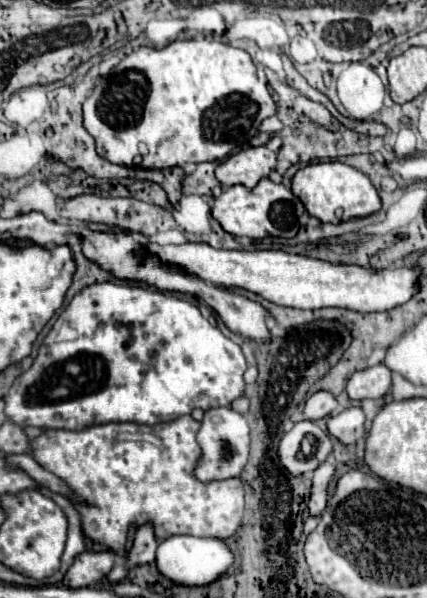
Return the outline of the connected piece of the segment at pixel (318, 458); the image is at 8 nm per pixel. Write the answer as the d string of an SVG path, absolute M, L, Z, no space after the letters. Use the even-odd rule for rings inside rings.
M302 420L294 424L294 428L280 440L278 458L290 474L298 476L304 472L312 472L320 462L324 462L330 450L330 436L310 420Z

